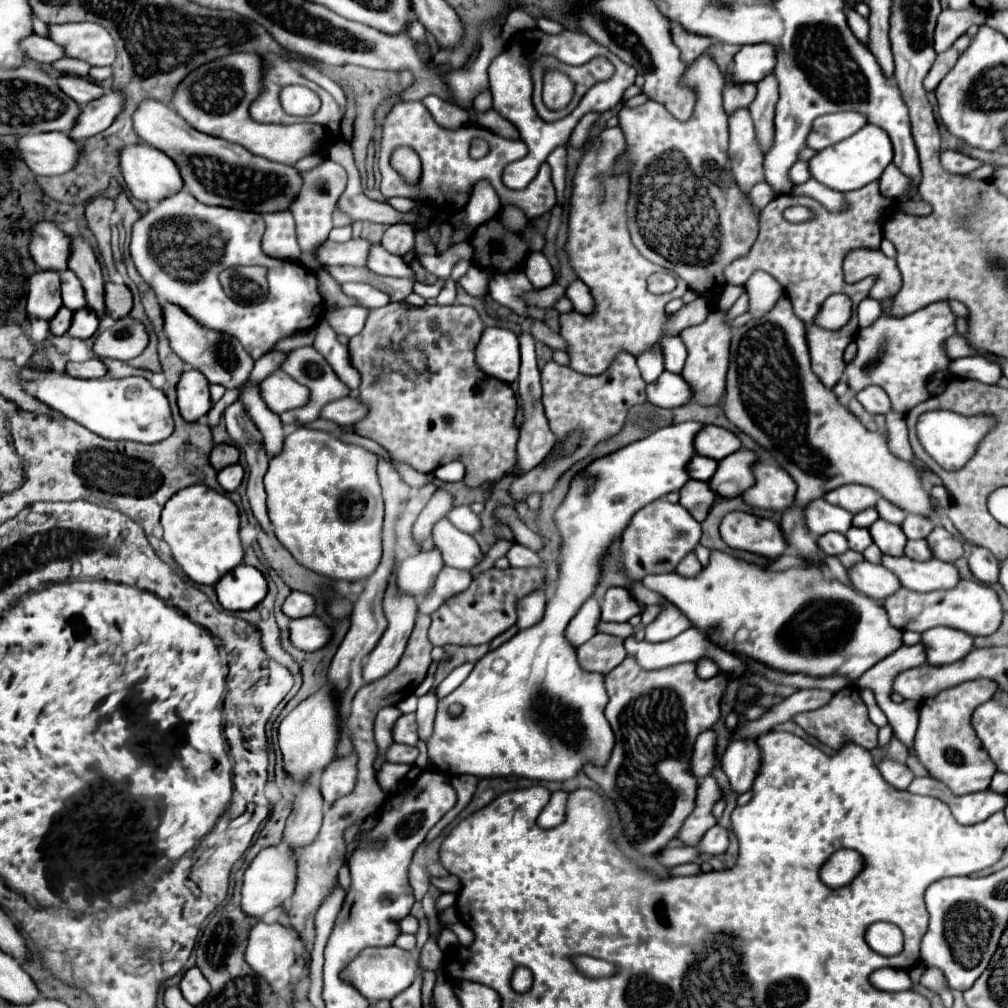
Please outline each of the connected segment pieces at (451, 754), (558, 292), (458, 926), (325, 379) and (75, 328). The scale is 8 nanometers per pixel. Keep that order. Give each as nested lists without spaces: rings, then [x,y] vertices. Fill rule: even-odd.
[[[684,422],[660,428],[644,440],[620,448],[618,452],[592,462],[586,470],[576,474],[564,504],[556,510],[554,516],[562,536],[562,554],[560,578],[556,592],[546,606],[546,614],[534,628],[520,630],[506,644],[488,652],[474,664],[470,676],[452,694],[448,694],[444,700],[438,700],[434,734],[426,742],[428,758],[436,770],[444,772],[446,776],[522,776],[542,782],[562,782],[574,778],[586,762],[602,766],[610,758],[614,748],[614,734],[608,720],[604,718],[604,708],[608,704],[604,676],[590,674],[578,666],[576,650],[564,638],[564,628],[568,620],[572,620],[574,612],[578,612],[580,604],[584,604],[584,600],[596,592],[600,578],[600,558],[612,544],[616,544],[616,540],[620,540],[620,534],[628,526],[630,518],[646,504],[670,492],[678,492],[690,480],[686,466],[696,454],[696,432],[700,432],[704,426],[706,424],[700,422]],[[452,704],[464,706],[462,716],[448,716],[448,706]]]
[[[552,284],[548,288],[542,290],[532,290],[528,294],[524,294],[528,304],[534,304],[538,308],[554,308],[554,304],[566,296],[566,290],[560,284]]]
[[[456,922],[456,924],[450,924],[450,926],[446,926],[446,928],[450,928],[450,930],[452,930],[452,932],[458,936],[458,942],[460,942],[460,944],[464,944],[464,946],[472,944],[474,934],[472,934],[472,930],[470,930],[466,924]]]
[[[302,346],[302,348],[296,348],[296,350],[288,352],[286,360],[280,364],[280,370],[284,370],[290,378],[294,378],[298,384],[302,384],[302,386],[306,386],[310,390],[310,400],[308,400],[306,406],[280,414],[284,424],[294,424],[294,426],[308,424],[308,422],[312,422],[312,420],[316,420],[320,416],[322,408],[328,402],[348,396],[348,388],[338,380],[338,376],[332,372],[330,364],[324,360],[324,356],[320,356],[320,352],[316,352],[314,346]]]
[[[80,308],[80,312],[74,312],[72,326],[68,330],[74,338],[90,338],[98,330],[98,316],[92,312],[92,308]]]

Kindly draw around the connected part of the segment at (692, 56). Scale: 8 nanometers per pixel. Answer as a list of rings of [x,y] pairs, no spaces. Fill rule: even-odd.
[[[672,24],[670,32],[672,32],[672,42],[680,48],[684,62],[694,62],[698,56],[702,56],[714,44],[712,38],[684,32],[678,24]]]

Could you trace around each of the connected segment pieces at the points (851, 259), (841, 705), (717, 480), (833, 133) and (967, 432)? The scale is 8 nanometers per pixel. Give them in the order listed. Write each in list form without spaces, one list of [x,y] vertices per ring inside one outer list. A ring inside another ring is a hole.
[[[856,248],[854,252],[848,252],[844,258],[844,280],[846,282],[858,282],[868,276],[876,278],[876,282],[870,290],[870,298],[874,298],[874,300],[876,300],[876,296],[890,294],[894,290],[892,280],[896,274],[898,274],[896,260],[884,256],[882,250]]]
[[[856,686],[842,688],[840,692],[834,694],[830,704],[818,708],[818,710],[812,710],[812,712],[802,712],[802,714],[794,716],[792,720],[798,726],[802,726],[810,736],[818,738],[822,744],[826,744],[826,746],[830,746],[834,750],[838,750],[848,740],[860,744],[866,750],[872,750],[872,748],[878,746],[878,740],[876,740],[878,738],[878,726],[870,722],[866,704],[860,698],[860,688],[856,688]]]
[[[738,450],[736,454],[720,460],[716,474],[710,480],[710,488],[726,498],[744,494],[754,484],[752,466],[758,462],[758,454],[752,450]]]
[[[838,112],[838,114],[826,114],[814,120],[812,132],[808,136],[808,148],[824,150],[828,146],[834,146],[836,142],[852,136],[858,132],[860,126],[866,126],[866,116],[860,116],[860,112]]]
[[[934,410],[922,414],[916,425],[916,434],[924,450],[946,470],[958,470],[962,468],[970,456],[976,452],[976,444],[992,430],[994,422],[992,416],[972,416],[964,418],[948,410]]]

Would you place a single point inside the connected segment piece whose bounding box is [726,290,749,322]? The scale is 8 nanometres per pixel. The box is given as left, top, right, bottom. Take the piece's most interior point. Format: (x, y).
(737, 309)

